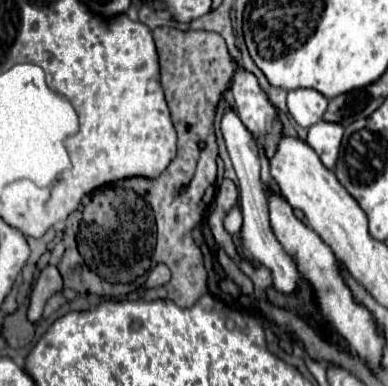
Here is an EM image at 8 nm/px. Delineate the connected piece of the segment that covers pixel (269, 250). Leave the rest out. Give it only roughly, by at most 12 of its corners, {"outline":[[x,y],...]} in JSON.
{"outline":[[233,107],[221,133],[239,179],[245,253],[291,295],[299,269],[269,227],[255,137]]}

